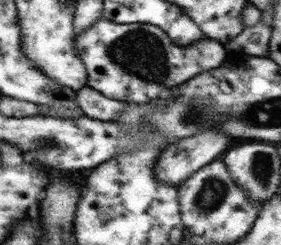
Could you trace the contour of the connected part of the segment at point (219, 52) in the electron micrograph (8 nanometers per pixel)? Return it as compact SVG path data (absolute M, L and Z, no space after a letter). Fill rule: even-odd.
M101 18L76 38L79 57L87 69L87 85L107 98L147 104L167 95L200 72L219 67L230 54L219 41L206 38L191 46L176 45L162 28L151 24L116 24Z

